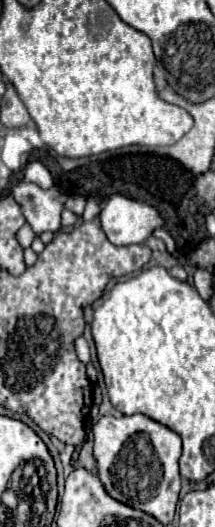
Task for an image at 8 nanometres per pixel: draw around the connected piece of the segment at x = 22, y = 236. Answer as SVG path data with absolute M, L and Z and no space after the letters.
M26 223L16 234L16 239L23 248L28 248L32 244L35 233L28 223Z

